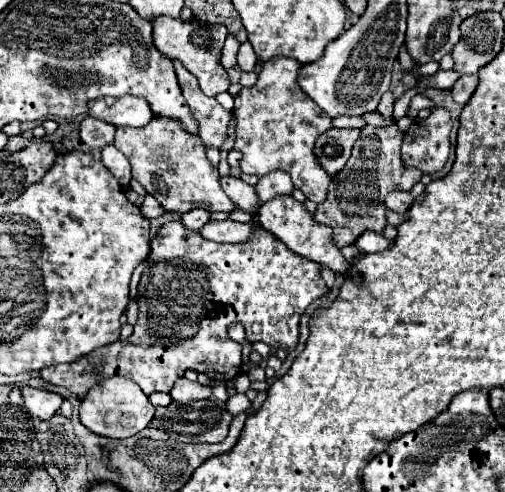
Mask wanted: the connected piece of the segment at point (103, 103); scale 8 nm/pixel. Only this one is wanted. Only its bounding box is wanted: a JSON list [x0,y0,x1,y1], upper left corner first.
[89,95,153,127]

